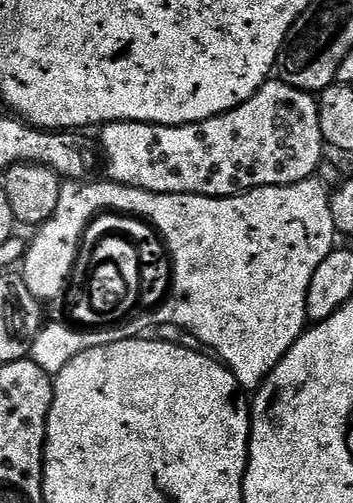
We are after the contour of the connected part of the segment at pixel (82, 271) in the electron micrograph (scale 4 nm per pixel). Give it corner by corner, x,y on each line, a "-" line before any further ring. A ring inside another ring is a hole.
313,177
288,186
266,186
256,190
246,190
243,194
233,195
232,198
210,198
196,194
154,194
148,190
123,186
120,182
95,181
67,180
63,182
61,200
57,200
57,212
53,212
53,216
49,216
49,220
45,220
42,226
34,231
35,239
33,237
30,239
27,254
22,260
21,277
24,284
29,288
29,292
33,292
33,296
40,300
51,298
51,310
49,306
50,323
44,325
43,329
39,331
29,355
31,361
37,363
47,374
54,376
61,372
61,368
65,368
65,364
69,364
69,360
73,360
73,356
81,356
81,352
85,352
89,348
97,348
101,344
109,344
126,338
140,337
143,330
150,326
177,324
181,329
188,330
190,334
197,336
199,343
208,351
214,352
219,361
235,373
235,379
238,380
244,391
254,392
258,390
263,385
263,379
267,377
267,373
283,359
285,352
289,352
289,348
293,348
293,344
302,336
305,327
308,325
307,281
311,279
313,272
317,272
317,268
321,268
321,260
325,260
325,256
329,256
332,250
336,249
337,231
334,226
328,187
318,177
-
135,232
145,232
147,238
135,236
-
145,248
165,250
165,278
177,280
173,301
164,309
159,310
157,298
151,294
149,286
139,286
141,290
137,290
137,294
131,294
133,296
131,304
129,304
129,298
125,298
119,308
99,310
99,292
95,292
95,288
99,288
99,286
95,286
95,282
99,282
97,280
99,250
145,250

